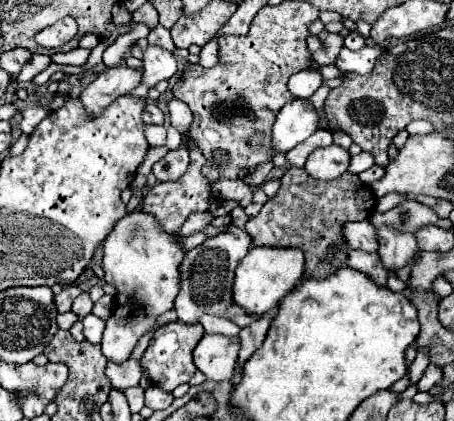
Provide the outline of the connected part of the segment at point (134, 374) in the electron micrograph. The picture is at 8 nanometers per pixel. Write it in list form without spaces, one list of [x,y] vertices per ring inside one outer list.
[[[145,334],[145,336],[137,342],[137,346],[135,346],[135,350],[133,350],[133,356],[131,356],[127,362],[123,362],[123,364],[113,364],[113,362],[109,362],[109,366],[107,366],[107,376],[109,376],[109,380],[111,380],[111,384],[113,384],[115,388],[129,388],[129,386],[137,386],[137,384],[139,384],[139,380],[141,380],[139,360],[141,360],[141,354],[145,352],[149,340],[151,340],[151,334]]]

